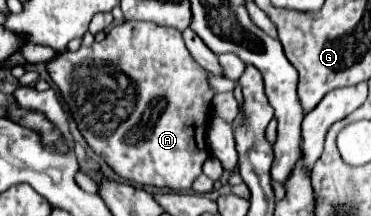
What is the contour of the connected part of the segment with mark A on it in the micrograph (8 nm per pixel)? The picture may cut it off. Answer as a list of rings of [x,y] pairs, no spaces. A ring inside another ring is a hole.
[[[124,22],[124,24],[118,24],[112,30],[108,30],[106,38],[102,42],[94,42],[92,46],[80,46],[76,52],[64,50],[64,52],[56,54],[56,58],[46,62],[46,70],[50,72],[54,84],[60,88],[64,100],[68,100],[70,112],[72,112],[72,116],[74,116],[80,132],[82,132],[82,136],[86,138],[88,146],[98,156],[102,156],[106,160],[106,164],[120,178],[124,178],[128,182],[142,184],[142,186],[156,186],[156,188],[168,188],[168,190],[174,190],[174,192],[188,192],[192,182],[202,174],[202,164],[208,158],[208,146],[206,146],[206,140],[202,136],[202,128],[208,124],[210,102],[212,102],[216,92],[208,84],[208,72],[186,50],[184,40],[182,40],[182,32],[172,30],[168,26],[158,26],[158,24],[152,24],[152,22]]]

